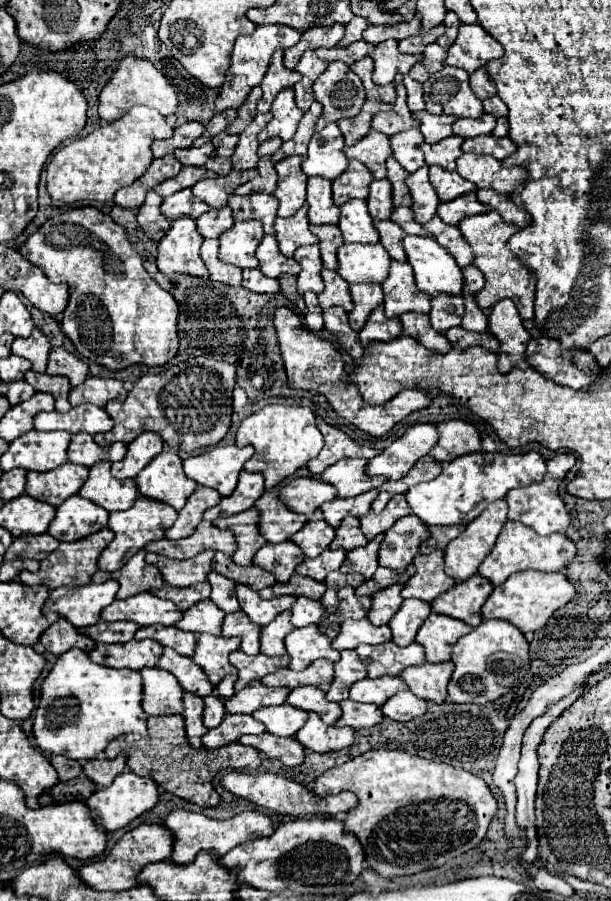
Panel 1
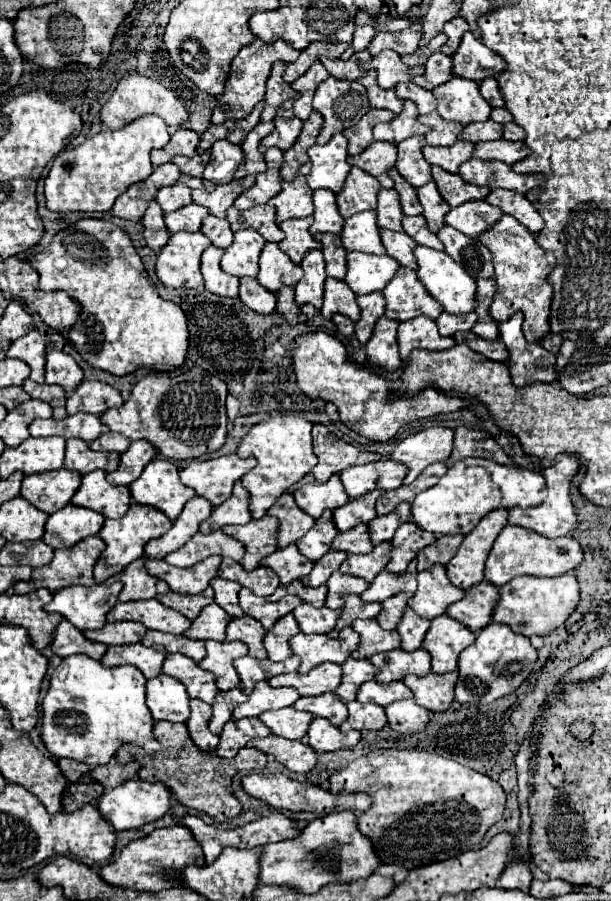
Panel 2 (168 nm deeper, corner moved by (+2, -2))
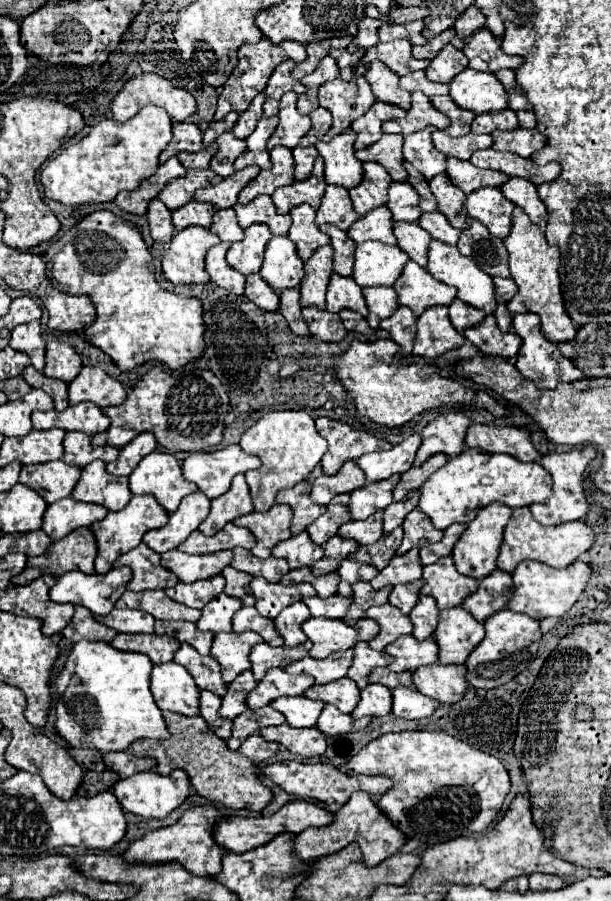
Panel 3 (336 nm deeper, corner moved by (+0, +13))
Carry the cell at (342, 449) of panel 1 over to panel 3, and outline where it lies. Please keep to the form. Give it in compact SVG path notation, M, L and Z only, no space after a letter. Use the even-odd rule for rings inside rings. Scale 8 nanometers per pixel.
M316 418L316 430L328 440L328 452L322 458L324 474L336 474L344 462L356 460L366 452L392 448L388 440L380 440L370 432L354 430L330 418Z

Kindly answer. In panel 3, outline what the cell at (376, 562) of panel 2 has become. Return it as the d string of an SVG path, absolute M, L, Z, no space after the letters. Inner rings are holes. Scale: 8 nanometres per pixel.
M396 528L394 532L386 534L386 538L380 538L370 546L360 546L358 552L354 552L354 560L362 564L372 564L378 570L382 570L394 558L400 542L402 542L402 528Z

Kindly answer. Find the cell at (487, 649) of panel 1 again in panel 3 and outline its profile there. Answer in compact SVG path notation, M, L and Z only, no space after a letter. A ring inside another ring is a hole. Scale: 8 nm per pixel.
M508 608L490 616L484 622L484 628L486 628L484 640L478 644L478 648L474 648L474 652L466 660L466 668L468 668L466 678L468 684L474 688L498 688L510 682L514 676L518 676L532 662L532 658L538 652L542 632L536 620L532 620L526 614L512 612Z

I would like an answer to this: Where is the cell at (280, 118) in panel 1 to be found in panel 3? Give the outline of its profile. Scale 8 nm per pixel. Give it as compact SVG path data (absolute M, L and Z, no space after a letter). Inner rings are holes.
M286 92L286 96L282 96L280 100L280 124L274 132L274 136L268 140L268 148L276 148L276 146L286 146L286 148L294 148L310 130L310 118L302 116L296 110L296 92Z

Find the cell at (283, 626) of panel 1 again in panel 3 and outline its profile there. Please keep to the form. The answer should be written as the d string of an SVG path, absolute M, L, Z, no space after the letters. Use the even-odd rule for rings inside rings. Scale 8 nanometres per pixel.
M304 602L292 604L290 608L284 608L280 612L280 616L274 620L276 630L280 632L280 636L284 636L284 646L286 648L294 648L302 642L306 642L306 634L302 632L302 624L310 618L310 610Z

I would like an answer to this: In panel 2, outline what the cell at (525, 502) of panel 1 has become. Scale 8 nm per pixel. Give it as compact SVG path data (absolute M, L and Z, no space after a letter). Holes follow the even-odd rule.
M564 455L558 463L554 463L552 467L546 467L546 483L548 483L548 497L536 505L536 507L512 507L508 509L508 523L510 525L520 525L524 529L532 529L538 535L544 537L562 537L568 535L574 527L576 527L576 513L570 501L570 481L576 473L576 469L580 467L578 459L574 455Z

